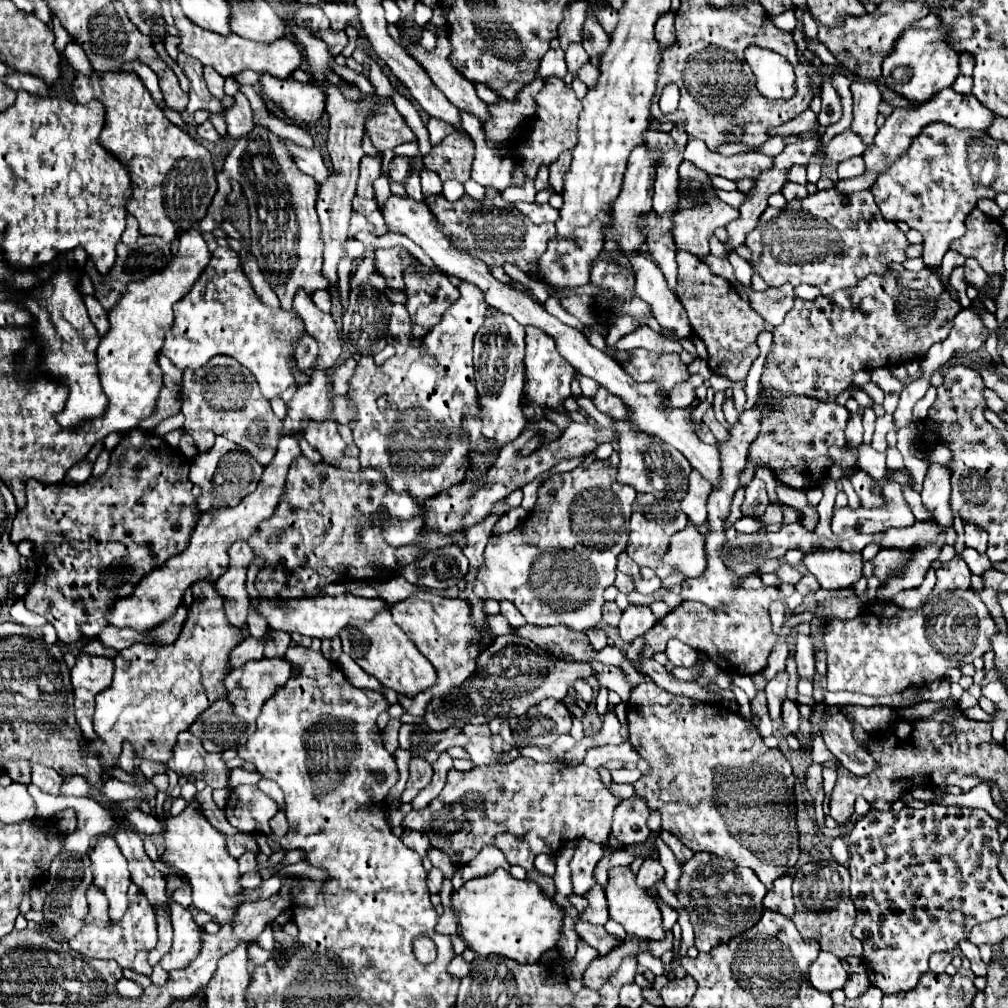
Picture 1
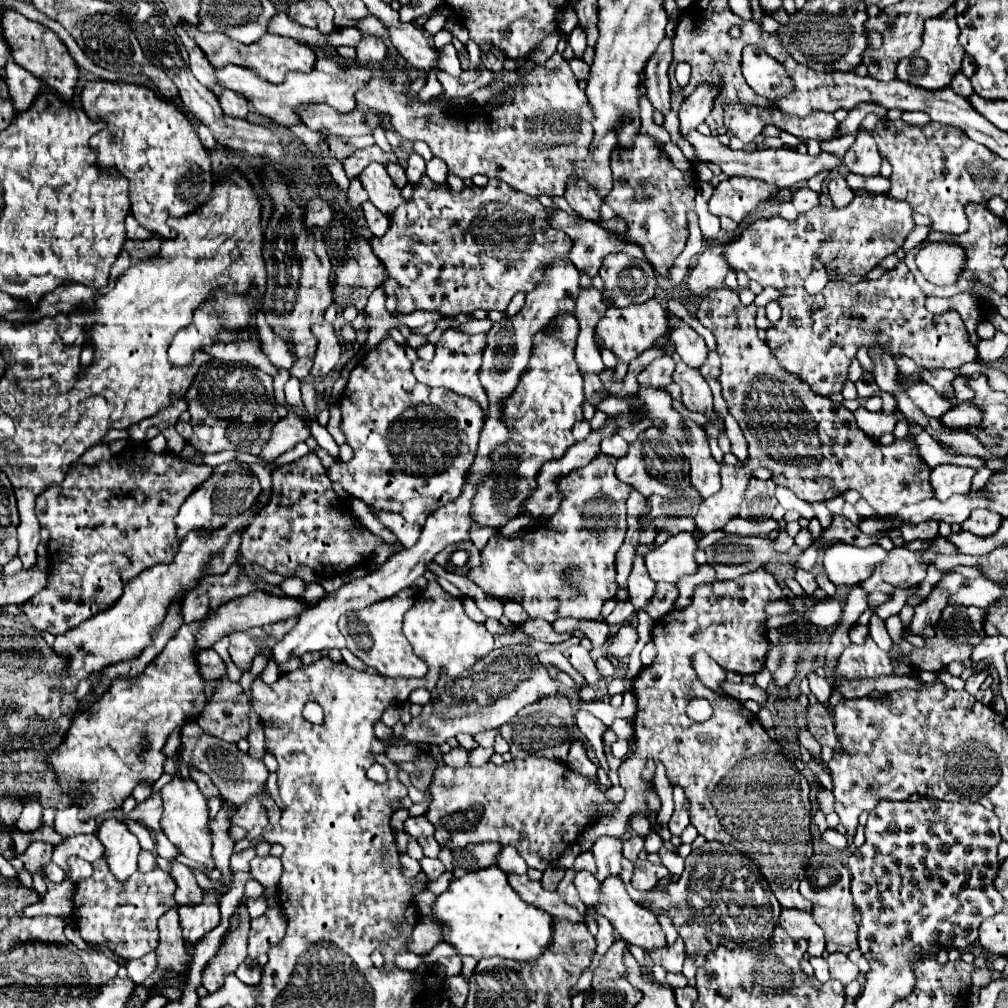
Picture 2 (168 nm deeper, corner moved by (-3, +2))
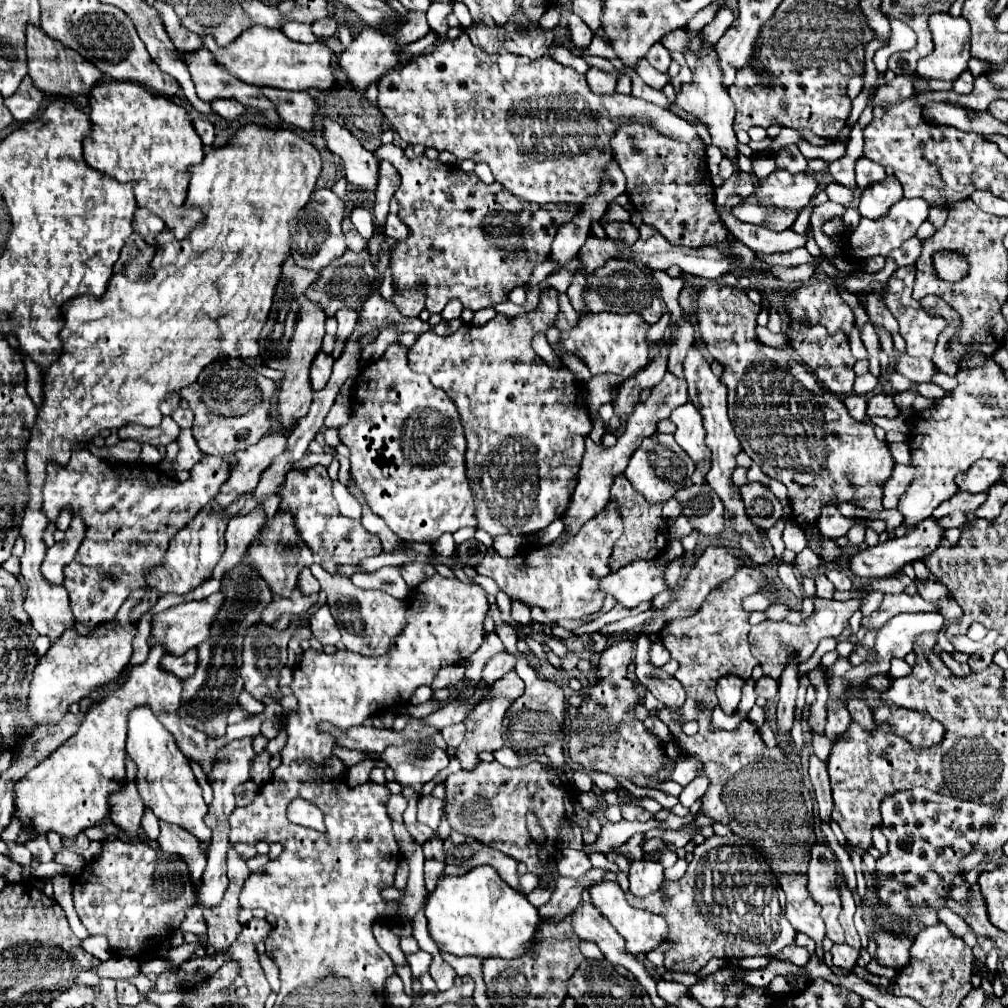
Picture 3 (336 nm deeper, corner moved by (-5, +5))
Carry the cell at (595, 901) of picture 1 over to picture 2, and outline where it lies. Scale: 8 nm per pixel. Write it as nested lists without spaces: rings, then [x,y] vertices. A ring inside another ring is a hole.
[[[581,870],[577,872],[575,876],[575,886],[579,890],[579,896],[585,904],[597,904],[599,898],[601,898],[601,882],[589,874],[587,870]]]

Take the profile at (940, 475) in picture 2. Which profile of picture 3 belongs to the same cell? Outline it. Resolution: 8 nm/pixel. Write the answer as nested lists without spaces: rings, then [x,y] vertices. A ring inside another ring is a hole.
[[[979,459],[969,473],[957,477],[957,483],[961,485],[959,491],[969,493],[983,493],[995,483],[1003,483],[1003,463],[991,461],[991,459]]]

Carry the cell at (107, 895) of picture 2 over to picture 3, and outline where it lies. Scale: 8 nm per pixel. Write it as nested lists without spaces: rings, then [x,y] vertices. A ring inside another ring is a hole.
[[[121,839],[105,841],[99,857],[73,879],[73,905],[91,935],[105,935],[117,957],[143,957],[179,929],[185,911],[197,903],[187,863],[177,853]]]

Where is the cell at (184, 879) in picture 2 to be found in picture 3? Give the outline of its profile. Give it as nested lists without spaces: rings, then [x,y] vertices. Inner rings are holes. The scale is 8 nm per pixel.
[[[159,820],[159,826],[160,833],[159,837],[157,837],[159,847],[185,857],[185,863],[189,865],[189,869],[193,873],[193,881],[201,879],[203,869],[205,869],[205,855],[201,853],[199,841],[189,831],[179,829],[179,825]]]

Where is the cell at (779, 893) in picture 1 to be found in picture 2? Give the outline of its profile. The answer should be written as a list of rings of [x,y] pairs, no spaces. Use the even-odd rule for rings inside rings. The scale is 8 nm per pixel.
[[[783,908],[781,916],[779,916],[779,924],[783,924],[789,930],[791,938],[807,940],[809,942],[809,950],[807,950],[809,954],[821,954],[825,950],[823,930],[815,924],[815,920],[811,920],[811,916],[807,912]]]

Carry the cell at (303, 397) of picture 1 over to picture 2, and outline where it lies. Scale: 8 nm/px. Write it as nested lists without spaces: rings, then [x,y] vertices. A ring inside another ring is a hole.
[[[289,406],[289,414],[273,426],[273,434],[271,434],[269,442],[263,446],[261,458],[273,460],[279,454],[291,450],[295,444],[305,442],[309,436],[311,436],[311,432],[307,428],[307,422],[301,416],[297,416],[295,410]]]

